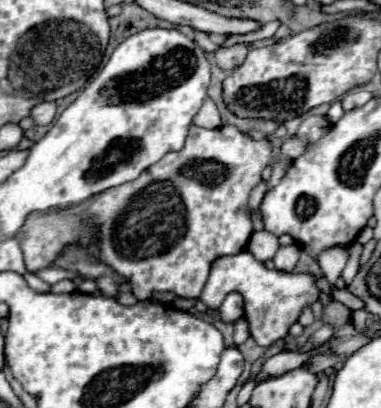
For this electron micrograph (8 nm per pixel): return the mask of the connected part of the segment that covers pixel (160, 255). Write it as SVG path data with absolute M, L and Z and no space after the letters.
M192 125L182 151L164 155L148 171L142 171L138 179L96 195L94 203L86 209L86 215L100 227L100 259L118 275L130 279L134 295L140 301L150 299L154 291L172 291L178 297L198 299L212 261L220 255L244 251L252 235L252 219L246 213L248 195L260 183L262 169L270 161L272 149L268 139L254 141L234 125L216 129Z

